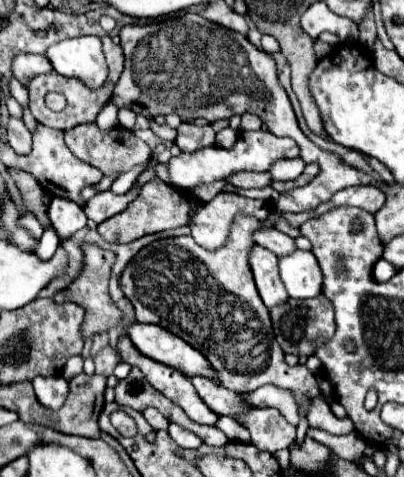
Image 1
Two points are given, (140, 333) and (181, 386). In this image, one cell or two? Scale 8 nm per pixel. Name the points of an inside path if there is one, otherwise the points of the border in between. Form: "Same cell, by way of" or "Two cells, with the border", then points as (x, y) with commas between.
Two cells, with the border (126, 334), (133, 342), (133, 345), (145, 357), (157, 363), (168, 365), (173, 369), (178, 369), (190, 378)

